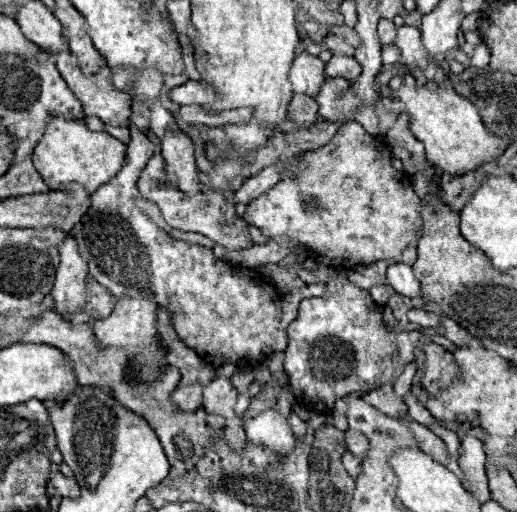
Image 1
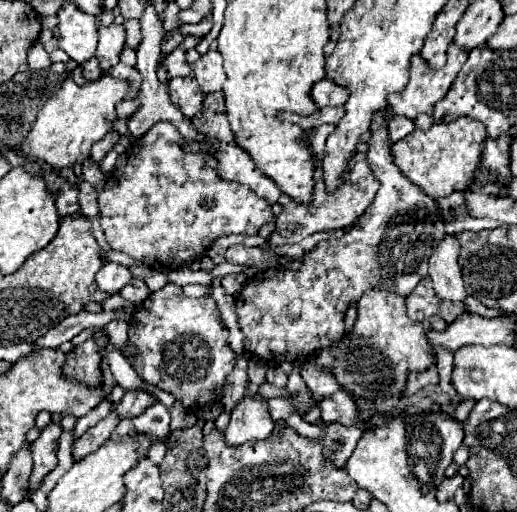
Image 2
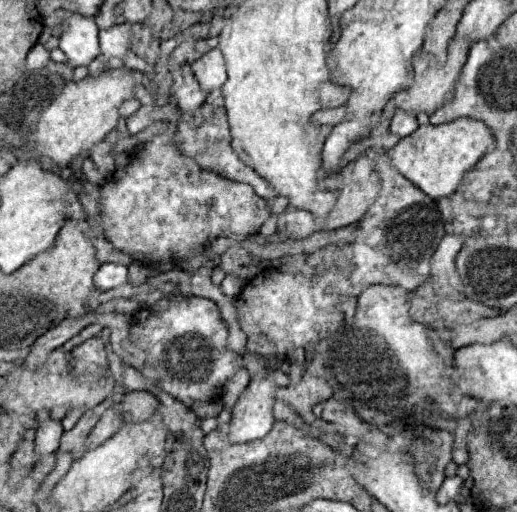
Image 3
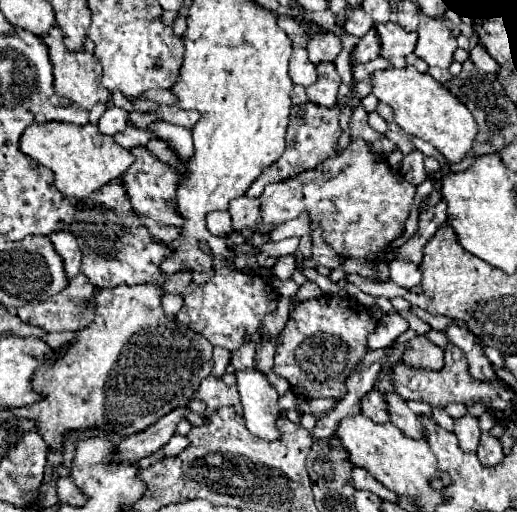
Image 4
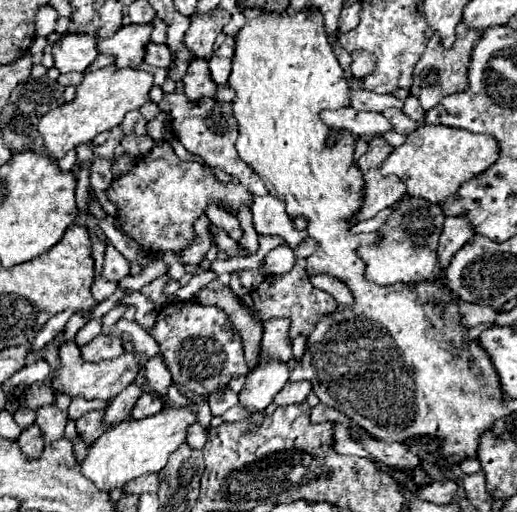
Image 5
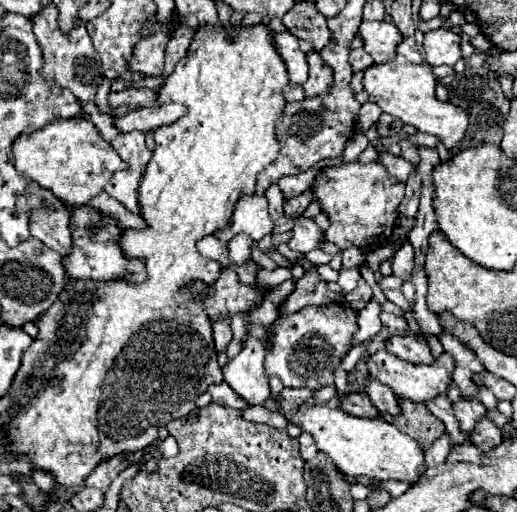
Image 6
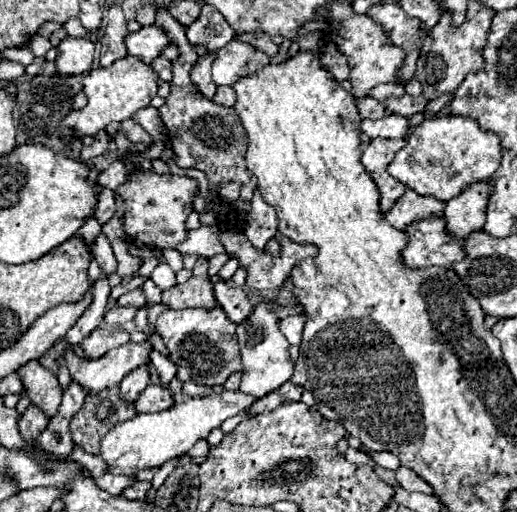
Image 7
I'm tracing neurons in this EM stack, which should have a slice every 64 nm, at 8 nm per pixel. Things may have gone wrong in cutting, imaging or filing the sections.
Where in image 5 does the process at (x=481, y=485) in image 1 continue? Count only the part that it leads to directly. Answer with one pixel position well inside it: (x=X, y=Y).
(x=53, y=424)

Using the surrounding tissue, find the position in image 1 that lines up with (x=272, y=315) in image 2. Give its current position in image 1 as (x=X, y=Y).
(x=244, y=315)

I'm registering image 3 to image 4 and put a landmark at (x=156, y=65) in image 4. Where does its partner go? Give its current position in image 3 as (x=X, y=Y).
(x=360, y=65)

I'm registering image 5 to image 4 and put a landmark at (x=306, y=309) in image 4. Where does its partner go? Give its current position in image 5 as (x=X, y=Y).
(x=214, y=312)

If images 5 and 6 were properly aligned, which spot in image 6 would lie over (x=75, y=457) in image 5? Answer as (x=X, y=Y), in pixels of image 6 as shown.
(x=442, y=457)

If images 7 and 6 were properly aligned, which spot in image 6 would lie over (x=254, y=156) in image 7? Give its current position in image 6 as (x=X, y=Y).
(x=263, y=149)

